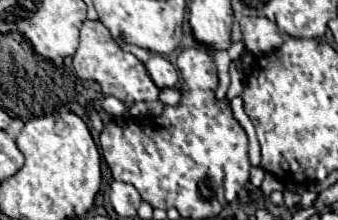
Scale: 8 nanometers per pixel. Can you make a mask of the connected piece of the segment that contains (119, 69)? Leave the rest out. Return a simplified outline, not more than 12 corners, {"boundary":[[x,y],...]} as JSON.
{"boundary":[[86,19],[74,71],[124,103],[156,101],[144,63]]}

